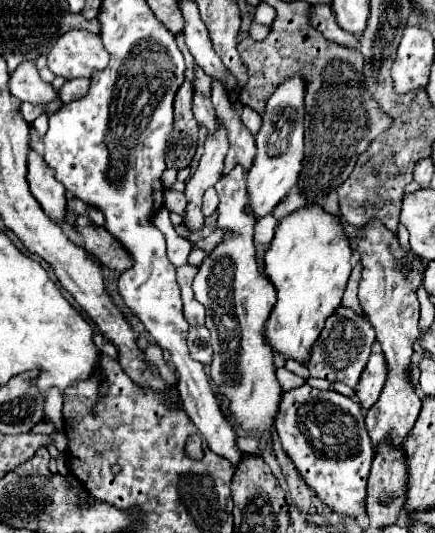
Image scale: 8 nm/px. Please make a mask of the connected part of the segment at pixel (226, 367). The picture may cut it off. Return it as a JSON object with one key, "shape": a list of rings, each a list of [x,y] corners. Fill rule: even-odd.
{"shape":[[[241,165],[235,167],[227,177],[221,177],[215,183],[215,191],[217,191],[219,201],[221,201],[219,209],[217,209],[217,213],[219,213],[217,227],[227,229],[231,233],[225,237],[225,241],[221,245],[215,247],[215,251],[209,257],[203,259],[203,265],[193,281],[195,299],[199,303],[203,303],[203,307],[207,309],[207,323],[205,325],[211,331],[211,341],[213,341],[213,349],[215,349],[215,357],[211,363],[211,379],[213,379],[213,383],[217,383],[217,389],[227,399],[231,399],[229,409],[235,415],[235,421],[243,429],[257,431],[261,437],[271,437],[273,417],[279,409],[281,385],[275,377],[273,351],[265,343],[263,327],[265,327],[265,321],[269,319],[269,313],[271,313],[271,307],[275,301],[275,289],[257,267],[255,249],[253,249],[255,221],[249,217],[249,213],[245,213],[245,171],[241,169]]]}

